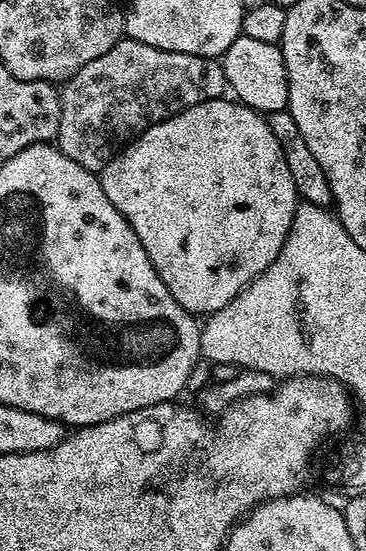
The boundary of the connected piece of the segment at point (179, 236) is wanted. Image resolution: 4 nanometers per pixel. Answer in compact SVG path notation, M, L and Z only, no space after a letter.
M232 98L203 100L200 104L183 108L173 116L168 116L162 122L150 126L135 140L129 140L108 161L108 165L98 175L102 190L106 190L106 198L110 198L110 202L114 202L114 210L118 210L118 214L122 214L122 218L126 218L126 222L130 222L134 234L138 234L138 242L142 242L142 250L146 250L154 270L158 270L158 278L162 278L162 282L166 282L166 290L170 290L170 294L174 294L174 302L178 302L178 306L182 306L187 312L200 318L222 310L222 306L226 306L226 302L235 298L251 280L258 278L258 274L267 270L270 262L274 262L274 258L278 258L278 254L290 234L290 226L294 222L298 203L294 179L290 176L290 169L286 164L282 146L279 145L278 138L270 130L265 117Z

